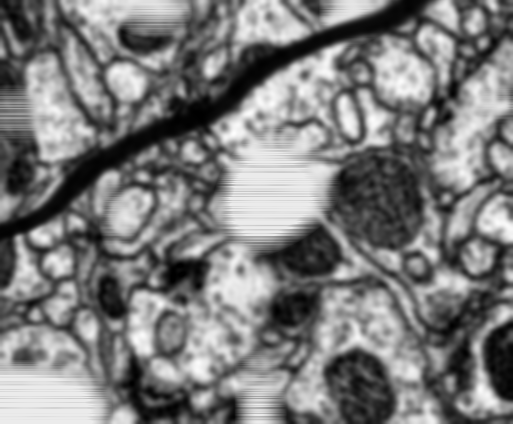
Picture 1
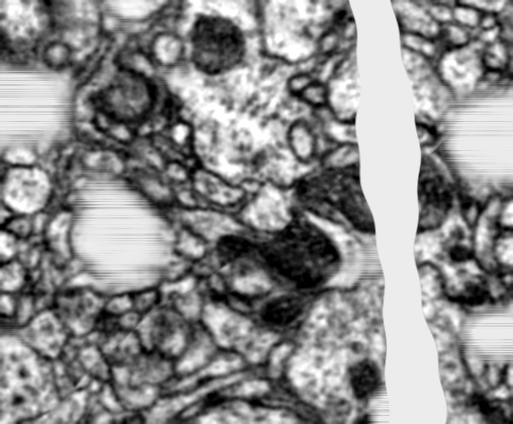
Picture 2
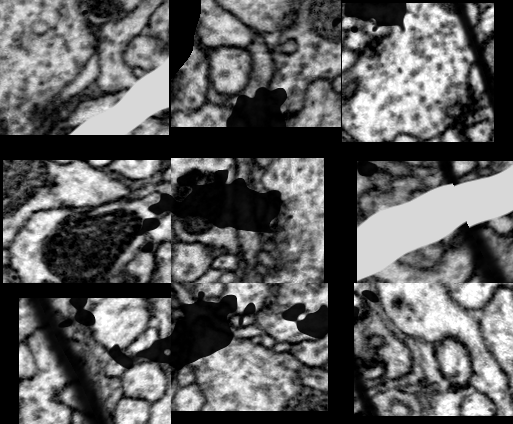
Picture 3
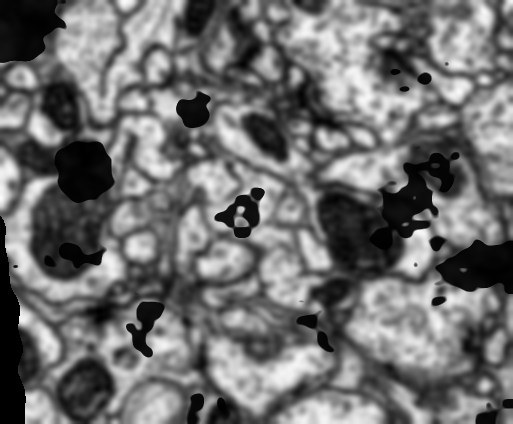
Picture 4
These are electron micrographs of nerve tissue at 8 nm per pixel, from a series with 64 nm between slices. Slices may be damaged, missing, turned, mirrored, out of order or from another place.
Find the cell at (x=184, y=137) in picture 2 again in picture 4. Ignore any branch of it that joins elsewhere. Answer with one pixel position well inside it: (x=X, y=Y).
(x=295, y=75)

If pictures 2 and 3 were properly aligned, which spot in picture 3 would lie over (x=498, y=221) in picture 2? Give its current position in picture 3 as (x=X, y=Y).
(x=244, y=36)

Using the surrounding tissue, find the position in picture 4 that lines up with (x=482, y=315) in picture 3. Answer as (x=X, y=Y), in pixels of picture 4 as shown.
(x=122, y=18)

